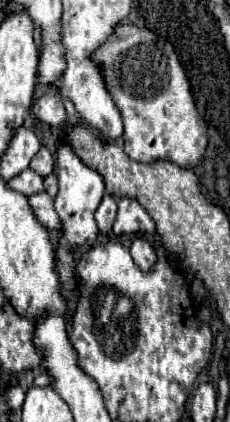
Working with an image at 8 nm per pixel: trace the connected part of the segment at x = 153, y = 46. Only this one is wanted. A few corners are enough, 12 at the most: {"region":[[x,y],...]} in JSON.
{"region":[[119,24],[97,50],[139,162],[195,166],[207,124],[173,46]]}

